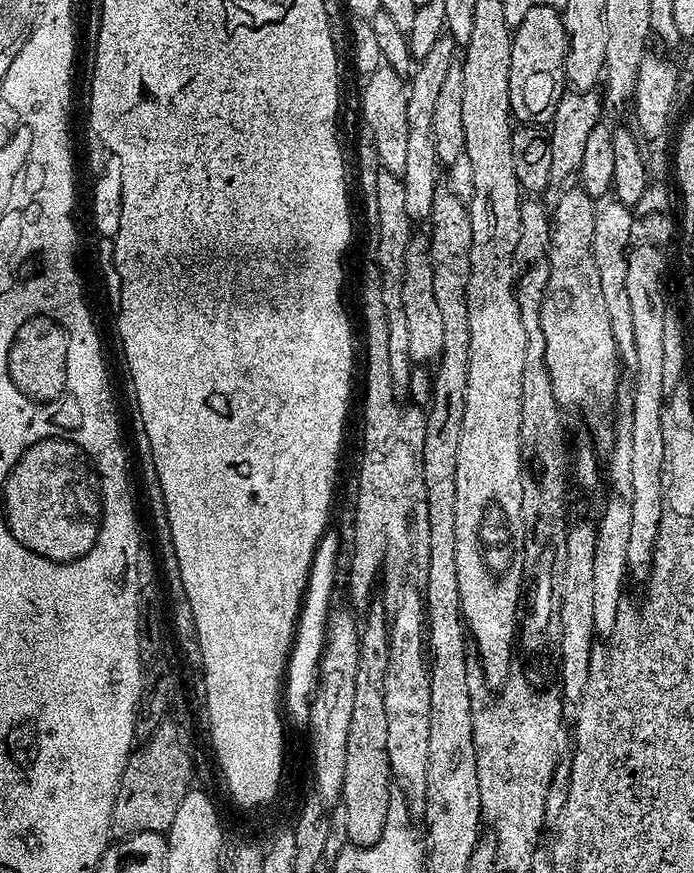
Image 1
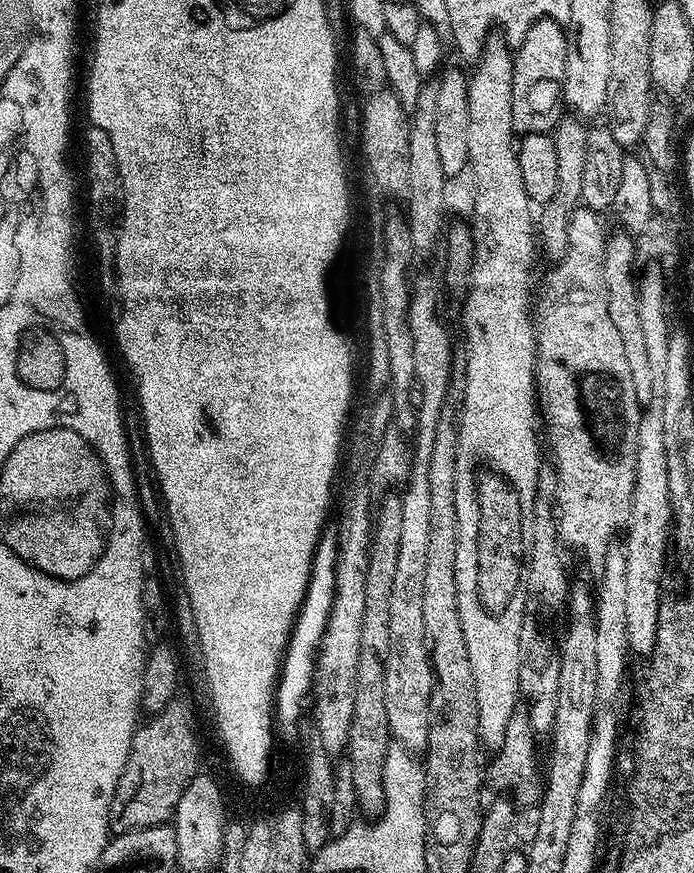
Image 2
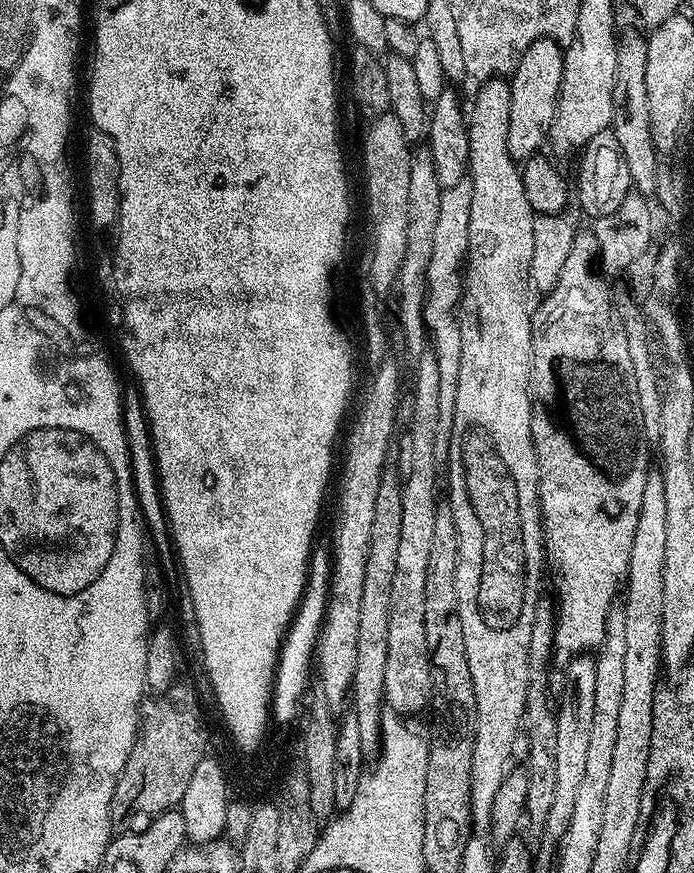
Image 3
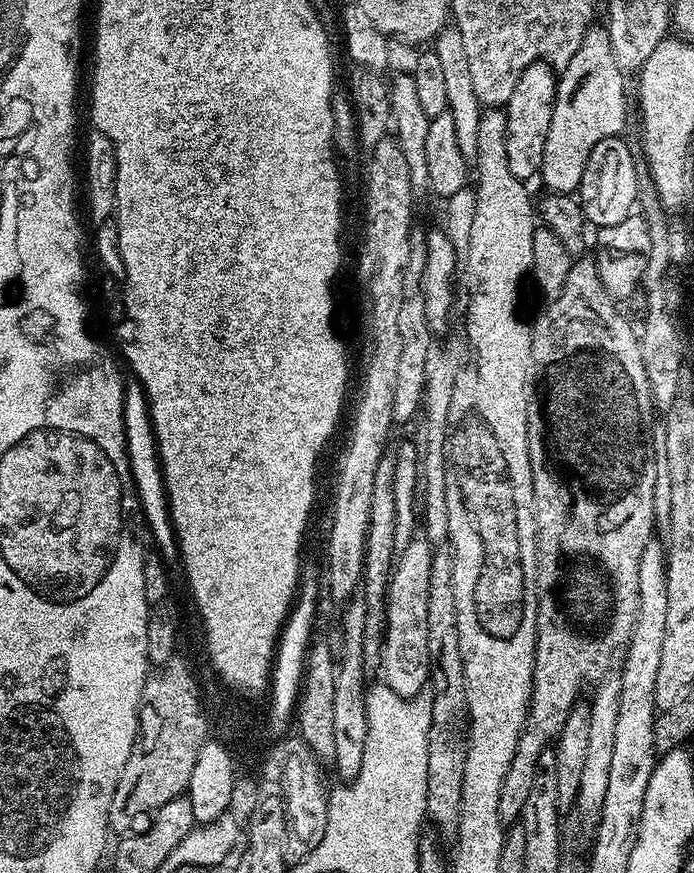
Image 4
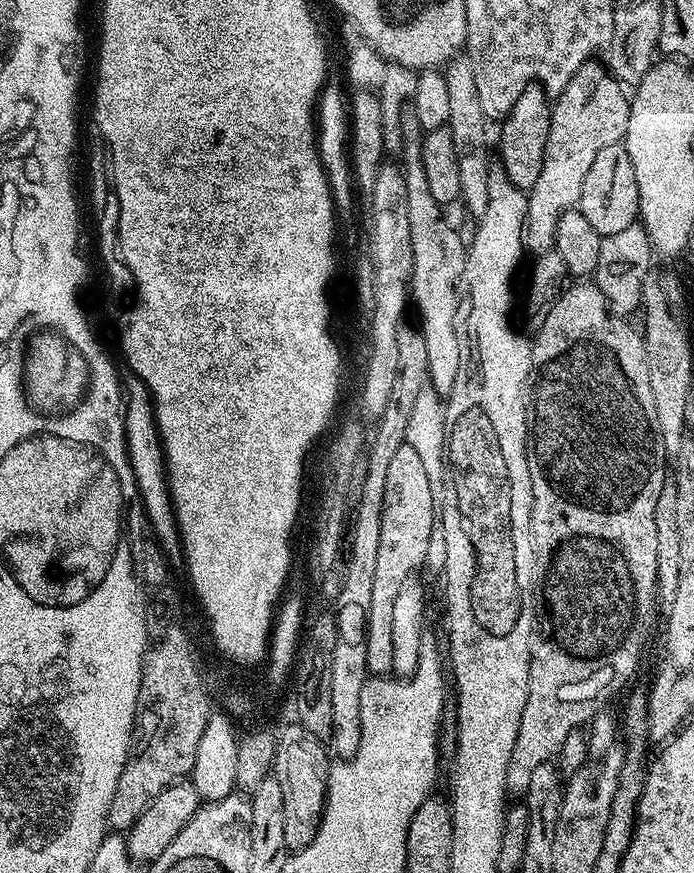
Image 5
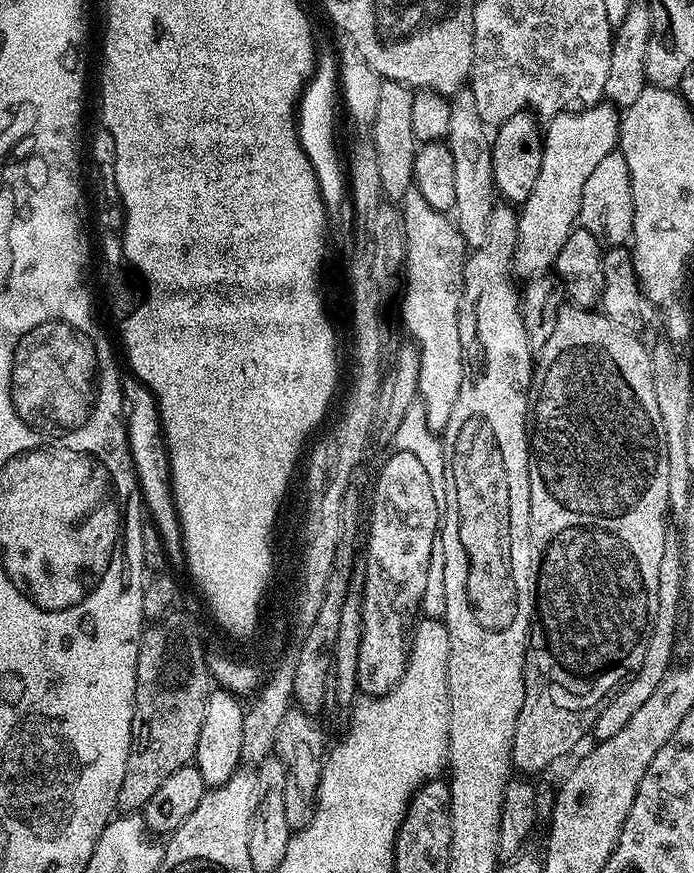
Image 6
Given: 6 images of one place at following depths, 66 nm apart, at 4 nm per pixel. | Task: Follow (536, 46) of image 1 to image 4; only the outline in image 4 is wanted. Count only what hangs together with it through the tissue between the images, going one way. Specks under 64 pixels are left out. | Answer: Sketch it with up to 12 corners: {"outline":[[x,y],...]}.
{"outline":[[536,60],[506,111],[514,178],[539,177],[558,76]]}

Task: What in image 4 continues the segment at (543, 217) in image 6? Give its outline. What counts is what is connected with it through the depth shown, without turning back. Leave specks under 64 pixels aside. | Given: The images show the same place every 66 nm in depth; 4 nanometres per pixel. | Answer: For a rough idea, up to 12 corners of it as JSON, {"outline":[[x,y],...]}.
{"outline":[[589,28],[556,82],[539,174],[575,193],[625,131],[626,73]]}

